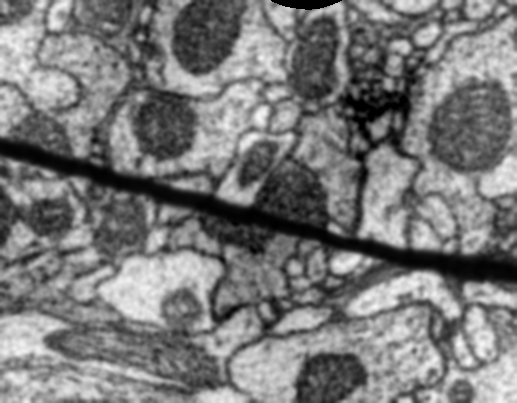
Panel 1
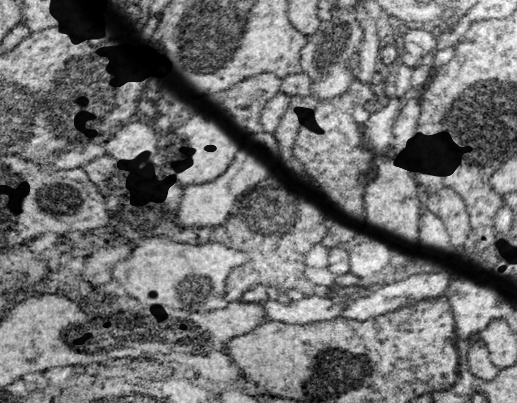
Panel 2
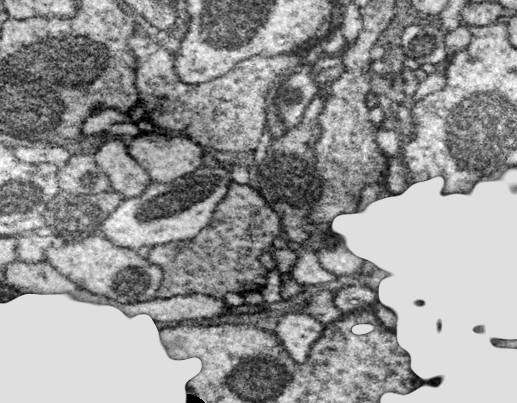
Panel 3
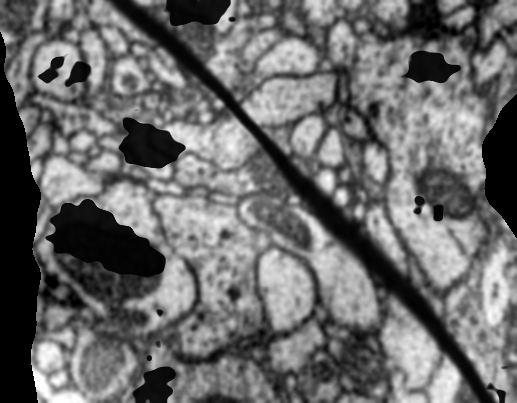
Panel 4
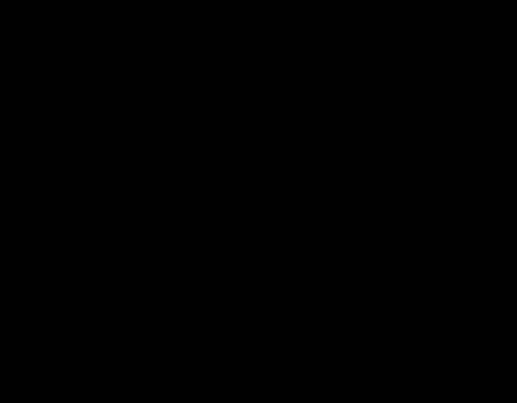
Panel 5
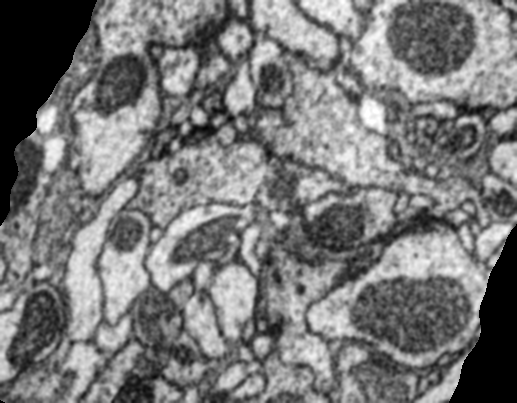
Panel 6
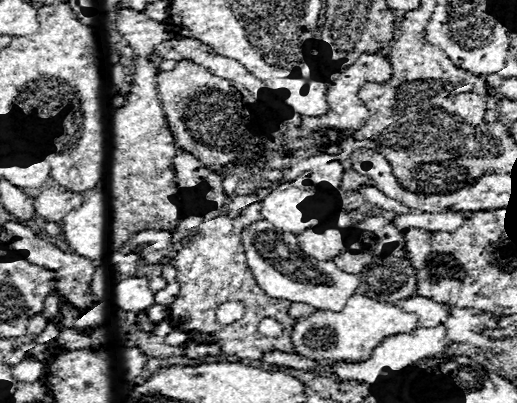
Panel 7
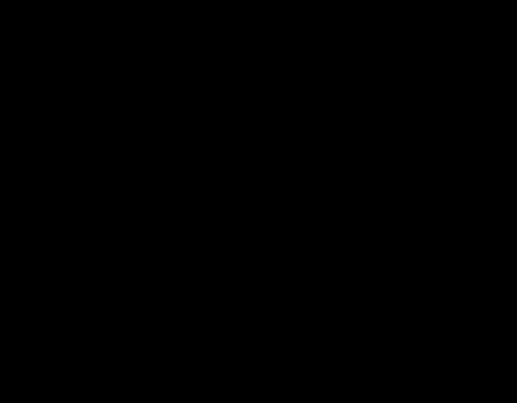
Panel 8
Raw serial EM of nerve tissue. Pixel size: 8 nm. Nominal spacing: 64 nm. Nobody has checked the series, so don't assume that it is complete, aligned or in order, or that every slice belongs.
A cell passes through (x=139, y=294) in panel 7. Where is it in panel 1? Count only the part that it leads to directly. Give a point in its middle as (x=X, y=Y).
(x=344, y=260)

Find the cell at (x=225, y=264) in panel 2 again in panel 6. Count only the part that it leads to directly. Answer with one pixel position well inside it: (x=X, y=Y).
(x=119, y=265)

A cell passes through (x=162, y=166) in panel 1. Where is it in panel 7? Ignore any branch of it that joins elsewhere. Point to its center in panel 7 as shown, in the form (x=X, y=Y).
(x=342, y=93)

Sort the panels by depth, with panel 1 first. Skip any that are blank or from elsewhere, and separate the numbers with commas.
1, 2, 4, 3, 6, 7

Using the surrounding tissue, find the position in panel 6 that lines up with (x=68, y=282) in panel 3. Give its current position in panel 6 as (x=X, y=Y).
(x=100, y=283)

